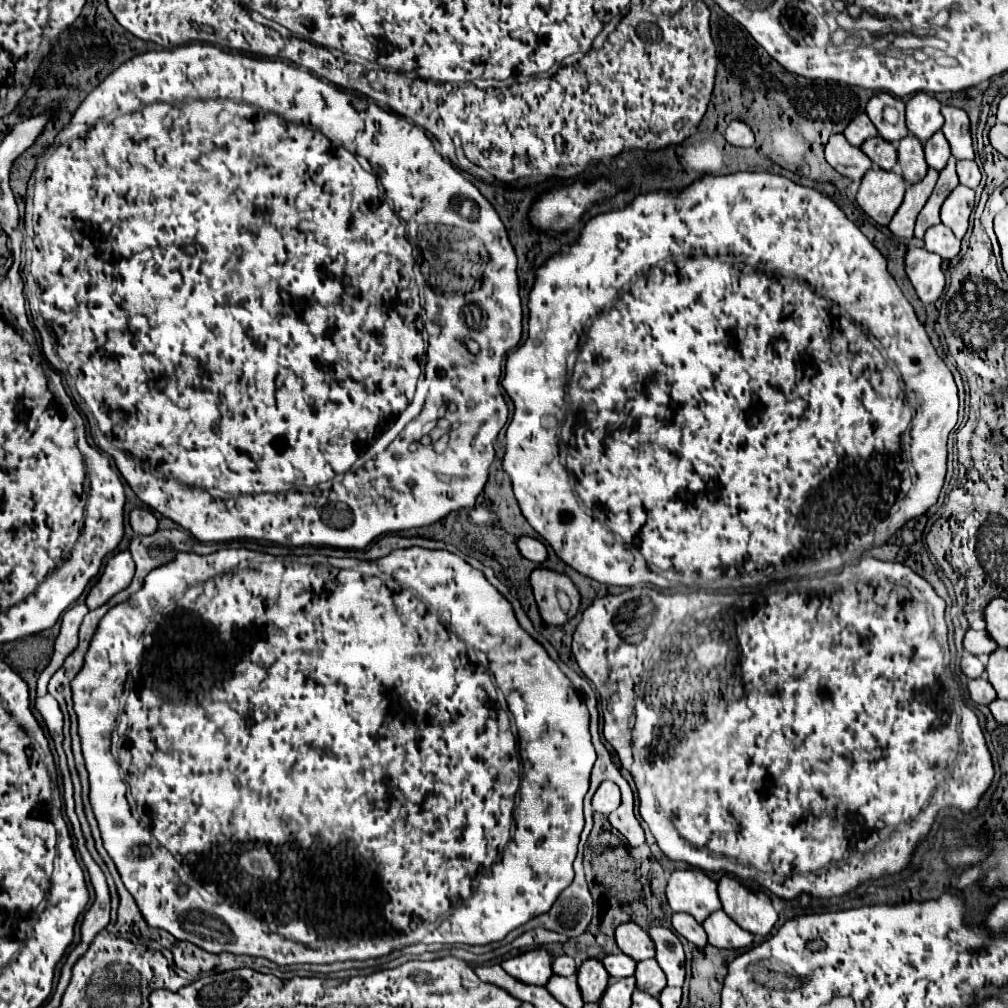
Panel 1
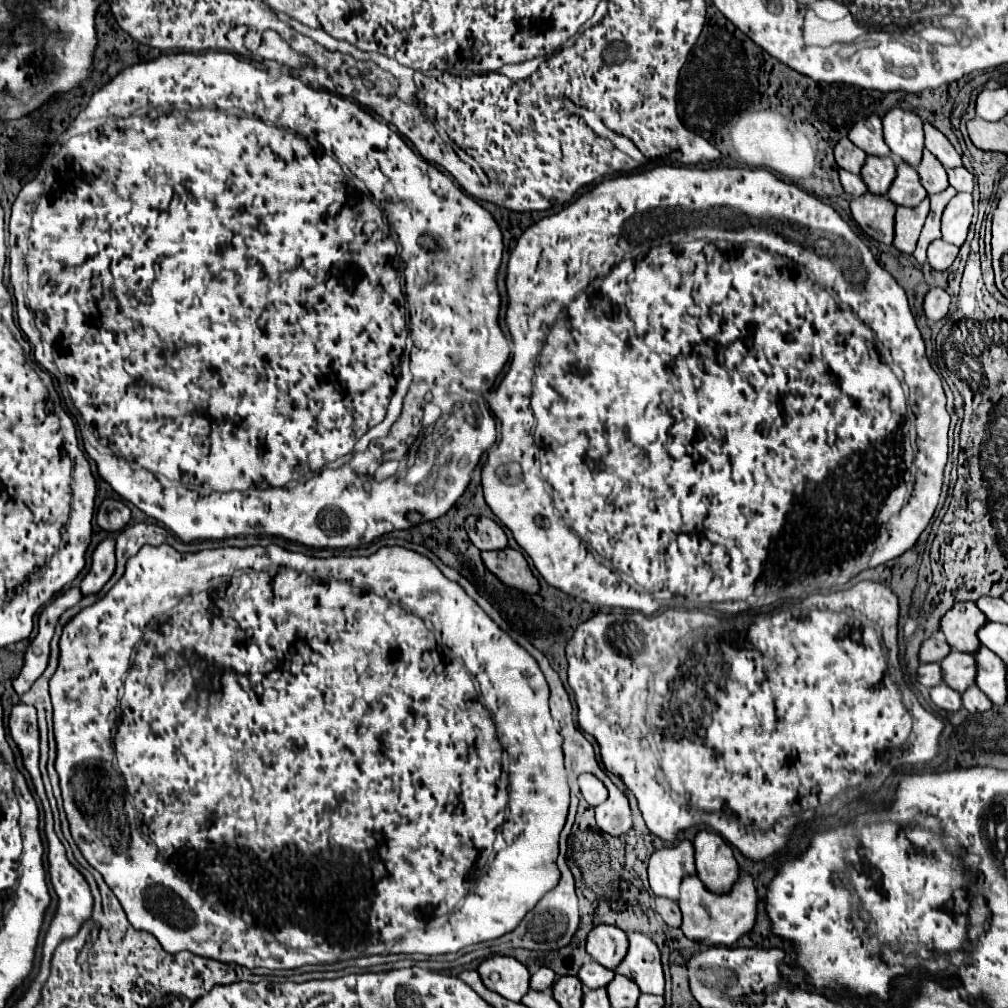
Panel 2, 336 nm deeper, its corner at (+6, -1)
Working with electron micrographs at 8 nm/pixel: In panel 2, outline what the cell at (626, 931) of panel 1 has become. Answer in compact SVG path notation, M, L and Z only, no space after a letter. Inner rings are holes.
M596 925L586 939L586 951L606 969L616 969L628 951L628 937L614 925Z

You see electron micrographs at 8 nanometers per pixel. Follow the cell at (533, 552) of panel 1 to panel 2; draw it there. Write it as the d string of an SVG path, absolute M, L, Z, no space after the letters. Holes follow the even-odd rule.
M468 517L466 519L466 531L470 541L480 549L480 551L492 551L492 549L504 549L508 547L508 537L504 529L486 517Z

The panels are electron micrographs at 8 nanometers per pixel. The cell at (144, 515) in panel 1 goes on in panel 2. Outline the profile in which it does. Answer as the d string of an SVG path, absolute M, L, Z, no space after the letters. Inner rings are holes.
M104 499L96 513L96 523L110 533L122 531L130 523L130 519L132 519L130 509L126 507L124 501L118 499Z

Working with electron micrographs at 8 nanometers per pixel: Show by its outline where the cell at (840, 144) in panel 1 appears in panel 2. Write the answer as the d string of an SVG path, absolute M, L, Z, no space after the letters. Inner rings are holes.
M840 169L838 173L840 173L840 183L842 183L844 191L850 193L852 197L860 197L860 195L864 195L868 191L868 187L866 187L866 183L862 183L860 175L850 173L846 169Z

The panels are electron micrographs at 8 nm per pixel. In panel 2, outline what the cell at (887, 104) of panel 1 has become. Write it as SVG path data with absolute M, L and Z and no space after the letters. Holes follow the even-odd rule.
M870 115L858 121L850 129L848 139L854 145L858 145L866 155L878 155L878 157L890 155L890 147L886 147L884 135L882 135L882 119L878 115Z

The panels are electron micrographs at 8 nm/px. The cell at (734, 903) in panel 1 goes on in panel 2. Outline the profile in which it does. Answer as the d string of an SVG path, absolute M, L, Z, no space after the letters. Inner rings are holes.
M700 831L694 839L694 851L698 879L704 883L704 887L718 895L730 891L740 875L730 845L718 833Z

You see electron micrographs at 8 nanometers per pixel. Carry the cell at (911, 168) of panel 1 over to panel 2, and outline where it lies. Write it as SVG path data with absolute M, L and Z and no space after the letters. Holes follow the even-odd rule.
M900 161L898 171L896 171L896 179L894 179L894 183L892 183L892 187L888 189L886 195L896 205L916 207L926 197L926 191L920 183L920 177L918 177L916 169L910 167L910 163Z

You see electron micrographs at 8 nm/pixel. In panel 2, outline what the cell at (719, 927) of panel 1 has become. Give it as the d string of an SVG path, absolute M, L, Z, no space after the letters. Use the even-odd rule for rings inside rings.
M740 873L740 889L734 887L728 895L714 895L708 889L704 889L702 881L698 877L686 877L680 887L680 909L682 909L682 931L688 939L714 947L734 945L740 937L744 937L748 931L752 931L756 923L756 887L752 883L752 877L746 873Z

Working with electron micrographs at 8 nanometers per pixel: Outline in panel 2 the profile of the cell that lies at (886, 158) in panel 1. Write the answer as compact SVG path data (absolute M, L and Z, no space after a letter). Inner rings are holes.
M866 157L862 167L862 179L868 185L868 191L884 195L896 177L896 165L892 157Z

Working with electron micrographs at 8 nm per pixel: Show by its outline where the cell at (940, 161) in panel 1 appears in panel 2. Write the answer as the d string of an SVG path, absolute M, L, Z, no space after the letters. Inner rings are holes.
M924 151L924 157L916 169L918 169L918 175L920 175L924 189L930 195L940 193L948 187L946 169L942 167L942 163L938 163L938 159L934 159L934 155L930 155L930 151Z

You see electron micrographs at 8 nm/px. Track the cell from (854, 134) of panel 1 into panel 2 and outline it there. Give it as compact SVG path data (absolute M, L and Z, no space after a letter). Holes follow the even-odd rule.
M842 137L834 147L834 157L842 169L860 173L864 159L866 159L866 153L860 147L856 147L848 137Z

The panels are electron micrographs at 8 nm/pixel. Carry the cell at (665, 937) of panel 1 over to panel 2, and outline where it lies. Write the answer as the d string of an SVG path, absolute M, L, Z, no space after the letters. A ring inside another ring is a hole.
M630 933L630 949L626 959L616 967L614 973L626 975L638 983L642 993L664 995L664 969L658 945L644 933Z

